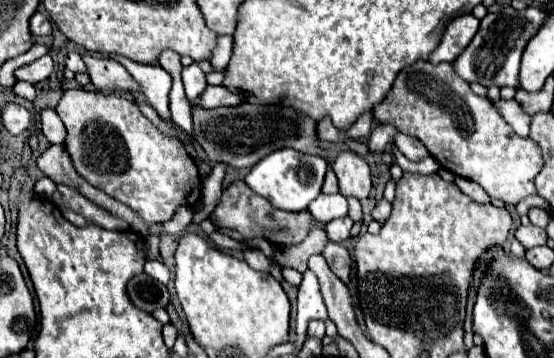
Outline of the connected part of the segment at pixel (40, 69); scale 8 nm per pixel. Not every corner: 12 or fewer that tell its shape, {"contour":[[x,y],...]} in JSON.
{"contour":[[48,56],[16,70],[18,80],[32,84],[48,80],[52,60]]}

